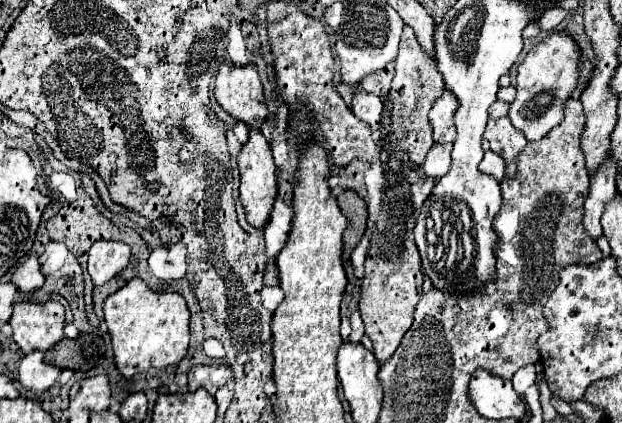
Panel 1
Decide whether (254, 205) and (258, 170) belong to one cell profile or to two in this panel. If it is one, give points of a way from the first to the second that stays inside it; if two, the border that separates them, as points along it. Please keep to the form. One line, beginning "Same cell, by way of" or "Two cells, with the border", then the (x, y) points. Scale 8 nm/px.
Same cell, by way of (255, 188)

